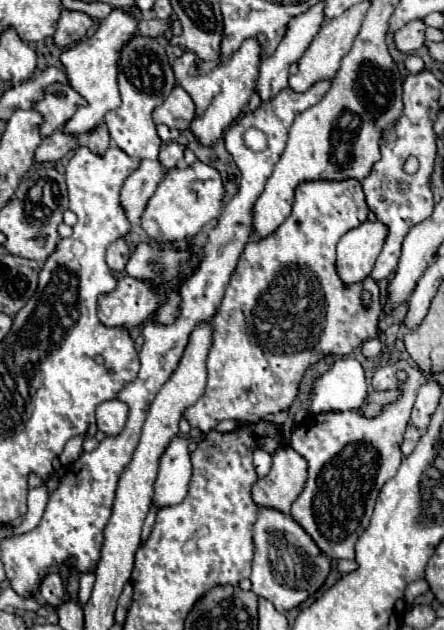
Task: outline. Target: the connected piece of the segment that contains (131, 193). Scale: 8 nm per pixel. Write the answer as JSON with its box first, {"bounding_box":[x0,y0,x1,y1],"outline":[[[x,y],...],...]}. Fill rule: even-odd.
{"bounding_box":[120,160,164,214],"outline":[[[142,160],[140,168],[134,170],[122,186],[120,204],[126,214],[142,214],[148,198],[164,178],[164,170],[156,160]]]}

